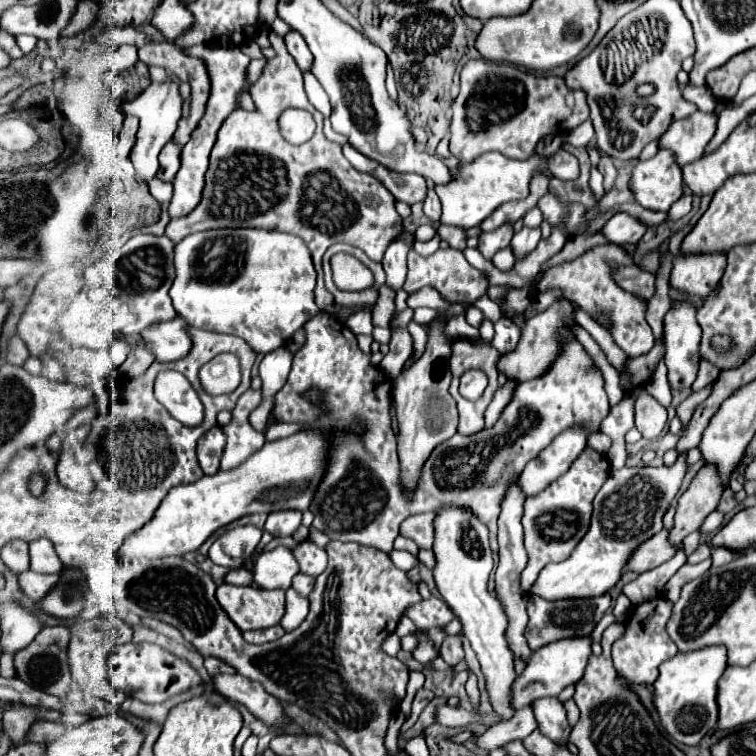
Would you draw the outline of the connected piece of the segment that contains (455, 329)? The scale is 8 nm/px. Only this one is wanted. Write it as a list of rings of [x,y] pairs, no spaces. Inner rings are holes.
[[[459,315],[451,318],[445,326],[446,335],[453,339],[457,337],[467,337],[469,339],[479,338],[479,329],[469,325],[465,319],[465,315]]]

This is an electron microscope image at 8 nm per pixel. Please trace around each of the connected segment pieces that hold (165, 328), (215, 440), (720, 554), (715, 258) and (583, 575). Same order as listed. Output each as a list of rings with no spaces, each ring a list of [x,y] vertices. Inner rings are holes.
[[[180,316],[168,320],[168,322],[158,322],[146,330],[142,330],[142,336],[146,338],[156,360],[160,360],[160,362],[178,360],[178,358],[186,356],[192,346],[190,334],[188,334],[188,324]]]
[[[214,426],[212,430],[208,430],[198,440],[196,454],[198,454],[198,462],[200,462],[202,470],[204,470],[204,474],[218,472],[224,446],[226,446],[226,436],[224,436],[224,432],[218,426]]]
[[[716,548],[714,552],[712,552],[712,562],[714,562],[714,566],[722,566],[722,564],[726,564],[726,562],[732,562],[736,558],[736,554],[732,552],[732,550],[726,550],[726,548]]]
[[[678,254],[670,272],[670,284],[684,294],[708,296],[726,268],[726,254]]]
[[[682,452],[674,466],[642,466],[642,468],[622,468],[614,470],[604,482],[600,492],[594,498],[594,514],[590,528],[582,542],[574,548],[572,556],[562,564],[548,564],[530,594],[538,594],[546,600],[564,600],[564,598],[590,598],[602,596],[612,590],[622,578],[624,566],[630,560],[630,554],[648,538],[662,530],[662,516],[670,508],[674,496],[678,494],[684,474],[686,474],[686,452]]]

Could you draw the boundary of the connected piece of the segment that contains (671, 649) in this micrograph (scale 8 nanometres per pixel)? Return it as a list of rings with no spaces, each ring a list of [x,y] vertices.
[[[654,598],[634,608],[626,624],[626,634],[620,640],[616,640],[612,646],[614,666],[620,676],[628,678],[632,684],[656,682],[658,666],[670,660],[674,654],[678,654],[678,648],[674,646],[674,642],[670,642],[670,636],[666,634],[666,622],[670,620],[670,614],[672,614],[672,602],[666,598]]]

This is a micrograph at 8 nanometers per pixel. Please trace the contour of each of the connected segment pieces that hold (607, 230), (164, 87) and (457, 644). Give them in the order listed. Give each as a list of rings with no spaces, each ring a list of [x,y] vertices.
[[[626,212],[612,216],[602,228],[606,240],[614,244],[636,244],[644,236],[644,232],[646,232],[646,224],[642,224],[638,218]]]
[[[172,78],[170,82],[162,82],[162,84],[152,82],[136,100],[124,102],[122,110],[140,120],[138,140],[136,140],[136,146],[132,148],[130,162],[132,162],[136,178],[140,182],[148,182],[148,178],[156,176],[156,172],[158,172],[158,154],[160,154],[162,146],[172,138],[172,134],[176,130],[176,124],[180,120],[182,96],[180,96],[180,90],[178,90],[178,80]]]
[[[446,636],[444,644],[440,648],[440,656],[444,658],[446,664],[450,664],[452,668],[464,660],[464,650],[462,650],[462,640],[460,636]]]

